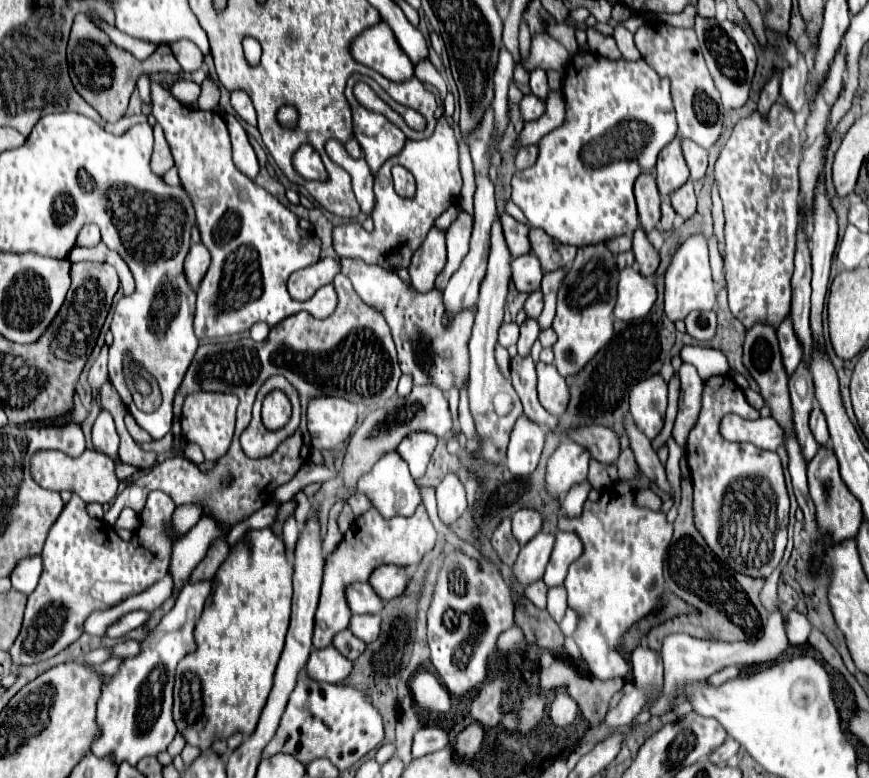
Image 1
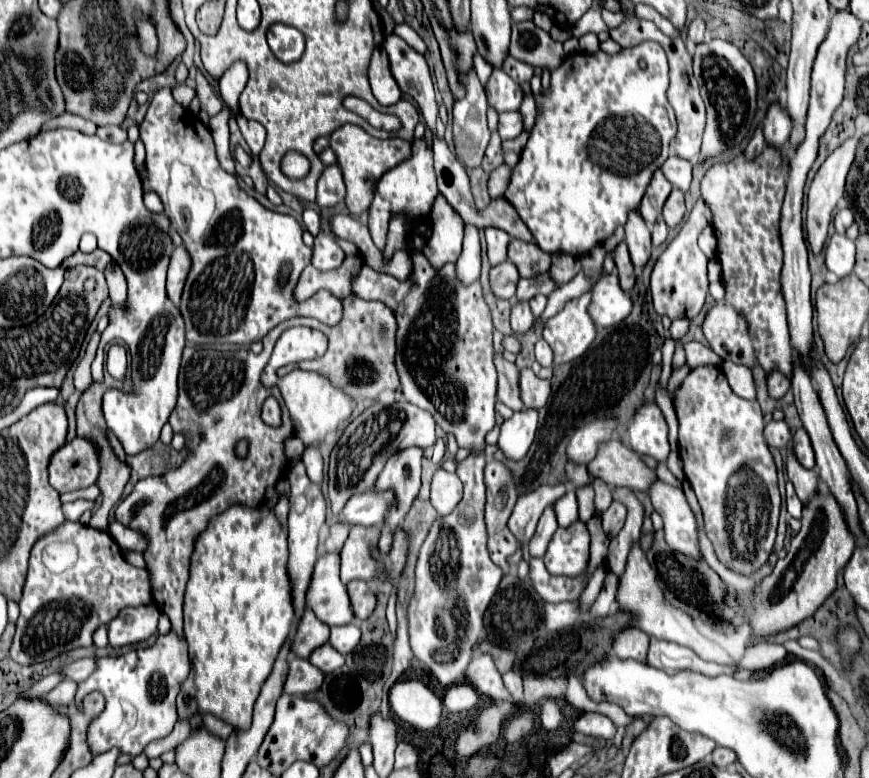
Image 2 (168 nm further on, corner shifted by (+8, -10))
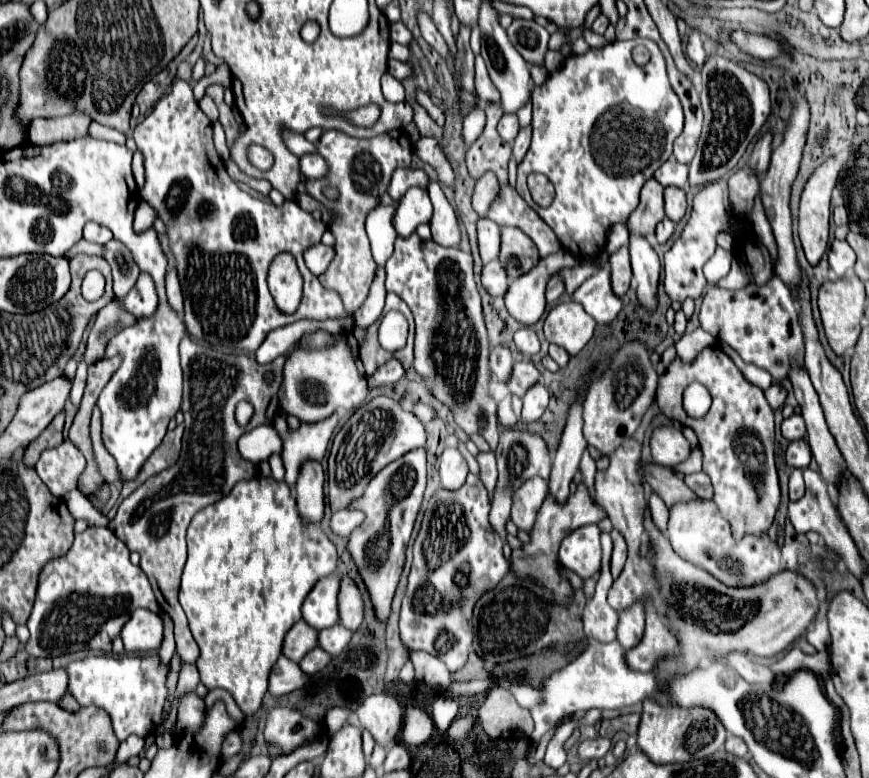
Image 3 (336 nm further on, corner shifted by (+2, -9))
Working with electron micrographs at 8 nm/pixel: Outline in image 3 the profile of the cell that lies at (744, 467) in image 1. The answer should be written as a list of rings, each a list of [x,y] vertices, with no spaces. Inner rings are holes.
[[[707,347],[689,365],[679,359],[669,365],[659,379],[657,403],[667,417],[675,417],[695,431],[703,453],[703,471],[713,483],[713,501],[729,521],[733,539],[741,541],[747,535],[765,535],[775,521],[781,489],[775,467],[773,409],[767,405],[763,391],[747,383],[735,363],[719,347]],[[691,381],[703,383],[713,397],[709,413],[701,419],[691,419],[681,405],[683,389]]]

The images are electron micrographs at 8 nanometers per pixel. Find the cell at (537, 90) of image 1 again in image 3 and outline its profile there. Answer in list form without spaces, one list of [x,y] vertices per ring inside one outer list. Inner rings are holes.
[[[531,125],[527,127],[521,127],[517,139],[515,139],[515,145],[513,145],[513,157],[517,159],[517,163],[525,157],[527,149],[529,149],[529,143],[531,143]]]

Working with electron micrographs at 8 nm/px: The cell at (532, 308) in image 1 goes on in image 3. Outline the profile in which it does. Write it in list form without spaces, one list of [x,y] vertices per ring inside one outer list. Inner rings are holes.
[[[551,277],[547,283],[547,291],[545,291],[545,299],[547,303],[555,303],[559,297],[563,295],[563,283],[559,277]]]

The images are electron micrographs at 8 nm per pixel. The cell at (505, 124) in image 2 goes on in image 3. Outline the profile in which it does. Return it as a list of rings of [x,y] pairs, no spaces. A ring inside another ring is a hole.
[[[503,113],[499,125],[497,125],[497,131],[499,135],[507,141],[507,143],[513,143],[517,133],[519,133],[519,119],[515,113]]]

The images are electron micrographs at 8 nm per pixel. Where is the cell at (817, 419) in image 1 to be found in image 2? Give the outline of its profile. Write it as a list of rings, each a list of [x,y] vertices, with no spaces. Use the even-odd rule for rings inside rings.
[[[803,428],[797,430],[793,436],[793,450],[795,450],[795,458],[799,458],[799,462],[803,462],[803,466],[815,468],[813,446],[811,446],[811,440]]]

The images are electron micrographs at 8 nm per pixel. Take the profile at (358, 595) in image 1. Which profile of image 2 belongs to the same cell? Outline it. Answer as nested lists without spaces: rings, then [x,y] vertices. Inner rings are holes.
[[[327,554],[317,560],[305,604],[327,626],[353,622],[353,610],[349,604],[347,588],[339,580],[339,556]]]

